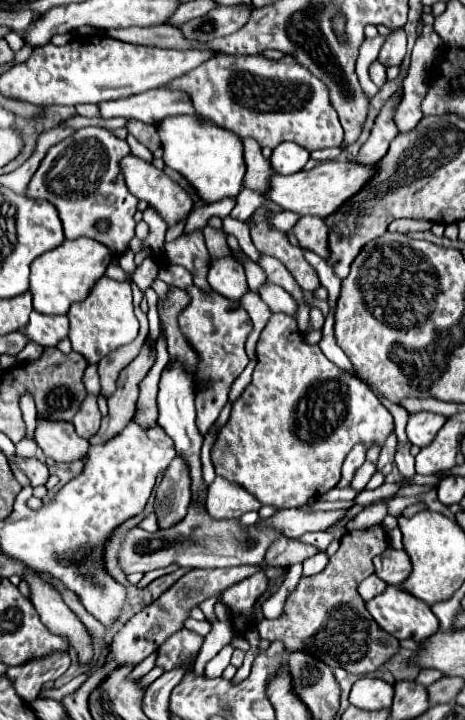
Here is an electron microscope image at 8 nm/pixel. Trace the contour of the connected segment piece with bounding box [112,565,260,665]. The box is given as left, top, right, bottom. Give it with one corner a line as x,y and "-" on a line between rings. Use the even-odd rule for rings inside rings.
228,567
228,569
192,569
184,577
180,577
168,591
164,591
152,605
144,607
140,613
136,613
128,623
114,635
112,639
112,651
118,661
122,663
140,663
144,661
150,653
154,653
172,633
182,629
184,619
188,619
188,611
196,605
200,605
208,597
220,597
224,589
230,585
242,581
244,577
260,571
258,567

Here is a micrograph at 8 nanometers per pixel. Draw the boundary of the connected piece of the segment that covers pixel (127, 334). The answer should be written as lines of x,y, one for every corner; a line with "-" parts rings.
102,277
102,281
96,283
96,289
90,289
84,301
74,303
70,307
68,319
70,319
68,339
72,343
72,351
84,355
90,363
98,363
110,351
134,341
138,335
138,319
134,315
132,287
128,281
114,281

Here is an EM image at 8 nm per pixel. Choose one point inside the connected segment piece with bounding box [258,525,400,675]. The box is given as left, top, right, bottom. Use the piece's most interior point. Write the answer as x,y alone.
325,616

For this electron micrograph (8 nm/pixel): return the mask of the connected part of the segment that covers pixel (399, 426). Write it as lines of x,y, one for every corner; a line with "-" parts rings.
376,391
374,393
376,393
376,397
394,418
394,432
397,435
398,443
401,445
407,443
405,427
409,419
409,413
403,407
397,406
379,395

